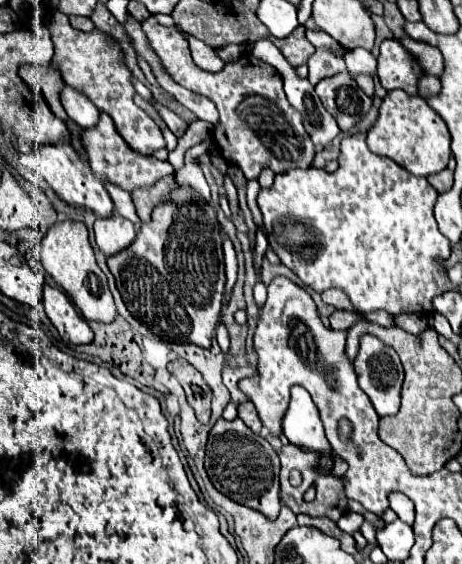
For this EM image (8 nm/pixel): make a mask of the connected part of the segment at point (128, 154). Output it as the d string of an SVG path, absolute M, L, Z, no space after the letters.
M101 113L97 127L83 131L83 145L87 149L87 157L89 157L89 165L91 165L93 173L99 175L103 181L109 181L109 183L113 183L113 185L117 185L129 193L133 193L135 189L151 187L159 179L175 173L173 165L169 161L161 161L155 155L137 153L129 145L125 145L125 141L121 139L121 135L115 129L111 117L105 113Z

